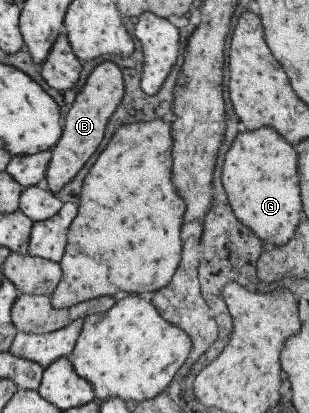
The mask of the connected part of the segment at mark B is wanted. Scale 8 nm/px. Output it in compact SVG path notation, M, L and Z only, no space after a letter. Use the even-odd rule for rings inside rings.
M104 60L90 72L82 91L78 92L72 107L64 115L60 139L51 149L52 157L45 178L52 193L60 191L67 183L70 183L80 169L88 163L88 159L92 159L92 155L98 151L105 137L106 126L124 94L123 73L113 61Z

